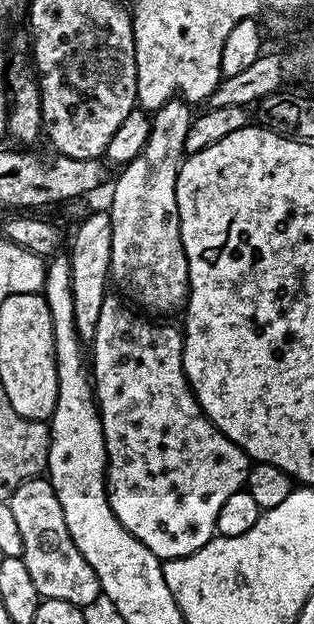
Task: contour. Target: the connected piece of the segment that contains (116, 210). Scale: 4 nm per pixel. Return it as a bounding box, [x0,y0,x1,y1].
[108,96,192,310]

